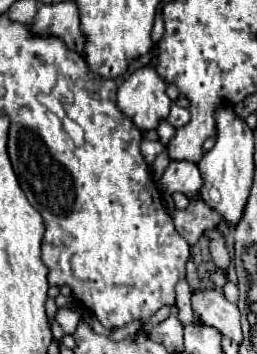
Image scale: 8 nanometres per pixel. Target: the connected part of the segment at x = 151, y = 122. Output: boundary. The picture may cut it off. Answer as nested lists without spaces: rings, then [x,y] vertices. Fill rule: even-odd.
[[[141,67],[121,81],[117,107],[137,125],[139,131],[157,129],[167,119],[171,99],[165,93],[165,81],[153,67]]]

